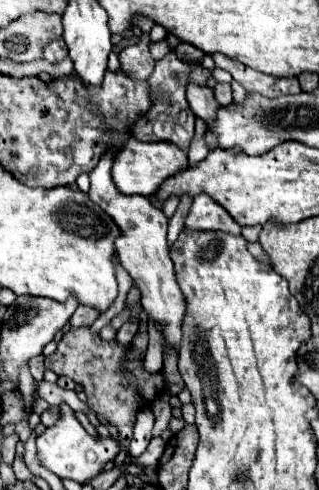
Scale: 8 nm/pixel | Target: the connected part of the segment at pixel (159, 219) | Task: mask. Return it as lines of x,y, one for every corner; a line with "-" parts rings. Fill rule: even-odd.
110,147
110,151
106,151
106,155
102,155
102,159
98,161
98,167
90,171
88,195
96,205
100,205
114,219
114,223
122,231
122,235
116,239
116,255
122,267
132,275
134,283
140,289
144,311
148,313
148,317
152,317
152,323
160,323
160,321
164,323
162,335
164,335
166,345
174,345
176,349
180,349
180,339
182,339
180,325
184,317
184,297
176,283
174,265
168,255
168,245
166,245
166,225
168,225
166,221
168,219
162,213
162,209
150,203
148,197
118,195
118,187
114,187
114,181
110,179
110,163
114,163
114,155
116,155
116,149

